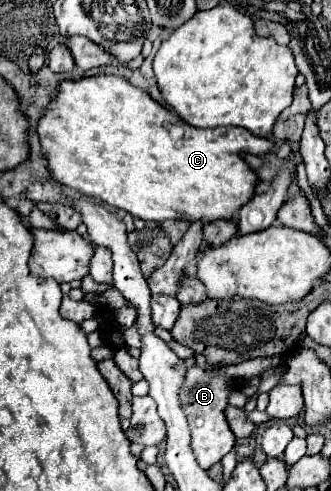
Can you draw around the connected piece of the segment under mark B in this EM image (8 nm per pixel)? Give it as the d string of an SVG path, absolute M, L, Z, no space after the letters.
M192 366L186 370L186 378L182 382L182 390L180 390L180 400L182 400L182 410L188 418L188 426L190 426L190 436L192 436L192 450L196 456L196 462L206 470L212 464L220 462L224 454L228 454L234 444L236 444L236 436L232 434L224 410L228 406L228 396L230 392L236 388L234 380L228 376L222 376L220 370L224 366L212 366L212 368L200 368L200 366Z

